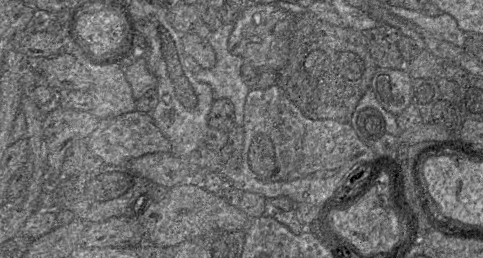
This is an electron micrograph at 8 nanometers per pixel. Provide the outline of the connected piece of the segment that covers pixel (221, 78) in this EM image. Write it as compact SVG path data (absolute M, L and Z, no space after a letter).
M234 23L222 24L210 32L206 40L215 51L216 63L210 69L202 68L194 77L210 85L214 100L229 99L234 106L235 125L243 126L244 105L250 88L242 79L241 67L244 59L228 50L229 36L233 28Z

